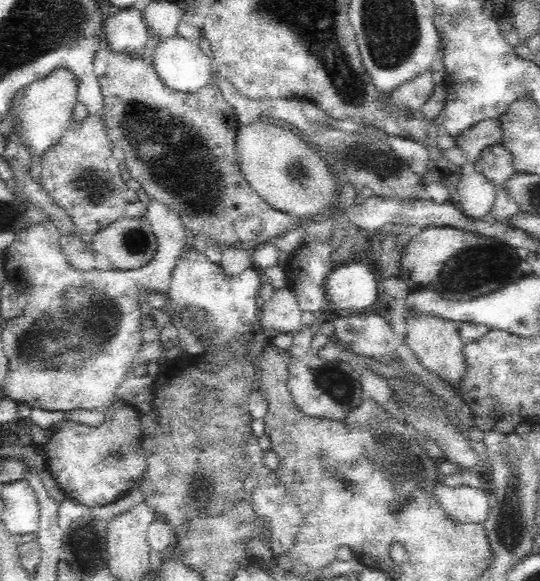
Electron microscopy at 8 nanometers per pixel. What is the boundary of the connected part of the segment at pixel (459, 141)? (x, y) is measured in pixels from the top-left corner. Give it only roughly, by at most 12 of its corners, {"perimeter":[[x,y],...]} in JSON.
{"perimeter":[[499,119],[479,120],[454,137],[472,168],[501,142]]}

